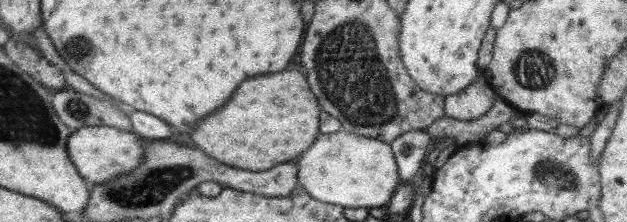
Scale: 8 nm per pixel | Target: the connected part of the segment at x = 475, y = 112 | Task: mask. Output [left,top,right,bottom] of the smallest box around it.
[444,75,497,121]

